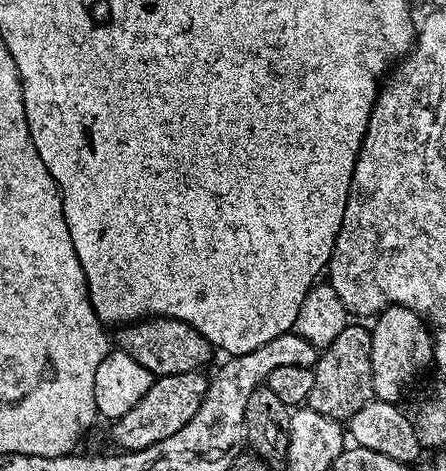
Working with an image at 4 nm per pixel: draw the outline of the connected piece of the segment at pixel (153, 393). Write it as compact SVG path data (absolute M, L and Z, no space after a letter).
M199 371L196 373L181 373L180 375L164 375L154 377L152 387L148 387L148 392L132 411L125 415L120 415L112 422L114 429L114 441L119 450L129 451L131 449L143 449L152 447L152 443L160 443L160 439L168 439L168 435L176 435L196 411L204 403L204 395L208 391L210 382L207 374Z

